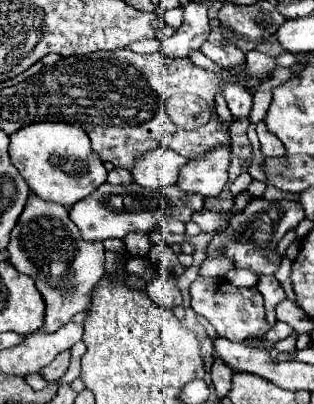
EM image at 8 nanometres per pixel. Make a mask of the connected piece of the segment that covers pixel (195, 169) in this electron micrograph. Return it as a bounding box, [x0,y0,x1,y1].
[177,145,231,197]

